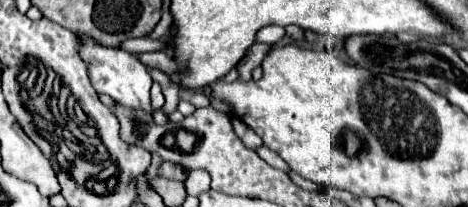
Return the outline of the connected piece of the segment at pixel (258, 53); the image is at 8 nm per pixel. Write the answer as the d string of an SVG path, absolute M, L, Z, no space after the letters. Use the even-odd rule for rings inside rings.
M255 43L255 45L245 53L245 57L241 59L241 63L237 65L239 77L245 79L245 81L251 79L251 71L261 65L261 61L265 59L265 55L267 55L267 51L269 51L271 47L273 47L273 45L267 45L267 43Z

